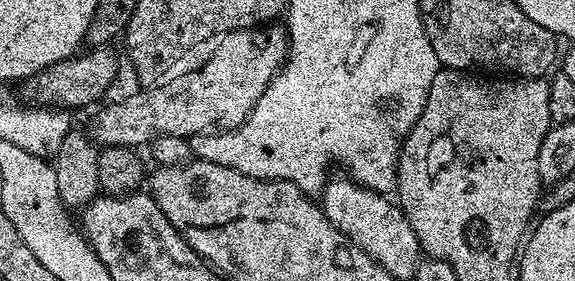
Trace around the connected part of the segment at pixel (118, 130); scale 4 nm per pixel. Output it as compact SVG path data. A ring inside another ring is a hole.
M269 23L255 29L235 29L232 33L223 34L219 38L220 46L209 55L200 69L192 69L189 73L180 73L168 82L157 83L151 87L141 88L141 93L132 93L113 105L108 105L96 117L97 142L104 145L147 146L160 136L180 136L191 139L197 133L215 133L226 129L237 129L254 111L258 99L262 99L262 91L274 79L280 70L284 58L288 56L288 34L279 24Z

